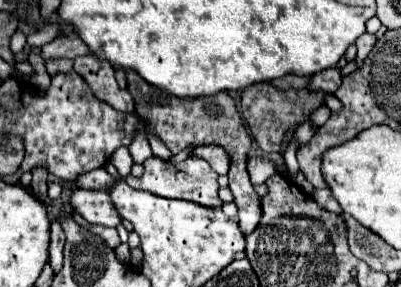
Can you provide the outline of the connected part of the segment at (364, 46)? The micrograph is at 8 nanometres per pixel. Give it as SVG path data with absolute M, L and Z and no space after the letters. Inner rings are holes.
M365 32L356 40L355 45L357 47L357 55L355 60L357 60L358 69L365 61L365 58L367 58L367 56L370 54L371 50L373 50L376 41L376 35L368 32Z

